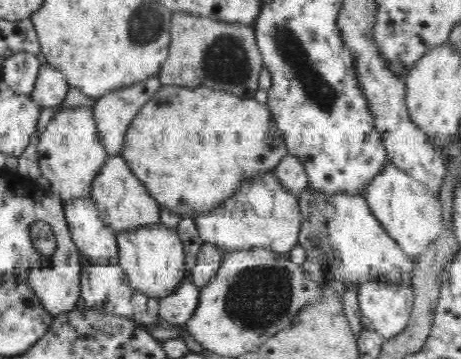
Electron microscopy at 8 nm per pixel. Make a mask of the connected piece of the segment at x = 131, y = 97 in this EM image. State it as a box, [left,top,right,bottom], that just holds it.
[92,74,161,157]

